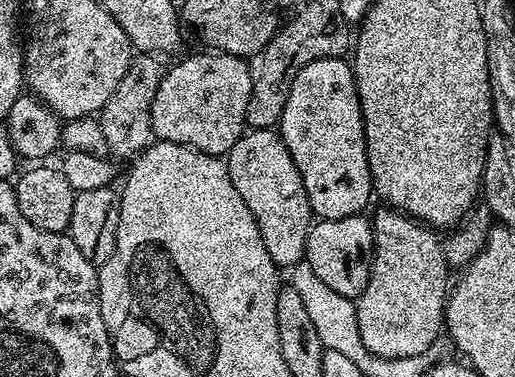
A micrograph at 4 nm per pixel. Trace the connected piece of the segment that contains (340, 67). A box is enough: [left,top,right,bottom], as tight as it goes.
[278,57,374,221]

